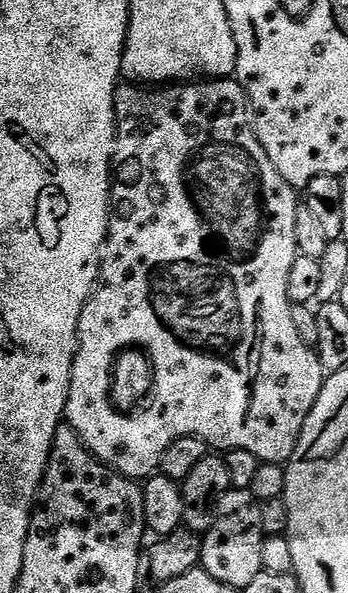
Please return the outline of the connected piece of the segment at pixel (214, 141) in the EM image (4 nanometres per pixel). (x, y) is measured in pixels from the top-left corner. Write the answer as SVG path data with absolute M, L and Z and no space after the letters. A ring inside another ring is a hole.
M194 80L189 84L170 84L165 88L122 84L114 97L114 111L118 117L118 138L114 141L113 169L116 173L110 191L110 232L106 236L100 281L80 316L78 351L72 364L65 421L77 432L95 458L99 458L104 466L111 466L124 478L145 480L154 477L162 469L164 452L168 452L168 448L172 448L172 444L184 436L202 438L207 447L214 449L215 446L218 452L252 452L252 456L256 456L262 464L289 463L304 432L304 424L328 377L327 371L322 369L317 349L305 342L300 332L296 332L296 323L292 320L292 303L288 296L288 276L299 255L296 236L299 195L297 198L294 195L297 194L295 187L289 186L284 176L276 172L272 160L268 160L264 148L258 142L249 101L237 80ZM132 349L149 355L154 384L148 401L141 409L137 412L123 412L111 398L111 382L115 362L122 353Z

